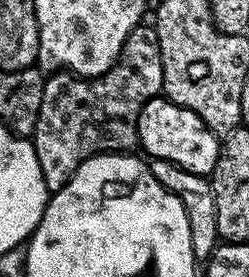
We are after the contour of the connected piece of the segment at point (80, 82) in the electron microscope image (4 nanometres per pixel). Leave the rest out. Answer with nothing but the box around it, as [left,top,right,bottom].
[32,22,163,193]

